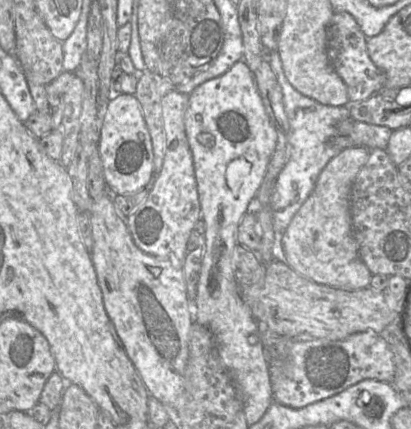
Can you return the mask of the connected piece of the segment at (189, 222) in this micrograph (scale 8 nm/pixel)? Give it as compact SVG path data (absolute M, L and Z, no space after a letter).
M176 89L162 98L162 116L166 133L163 166L145 201L125 218L135 245L148 255L169 260L175 268L183 267L187 242L200 219L201 210L193 158L184 124L188 103L189 95Z

